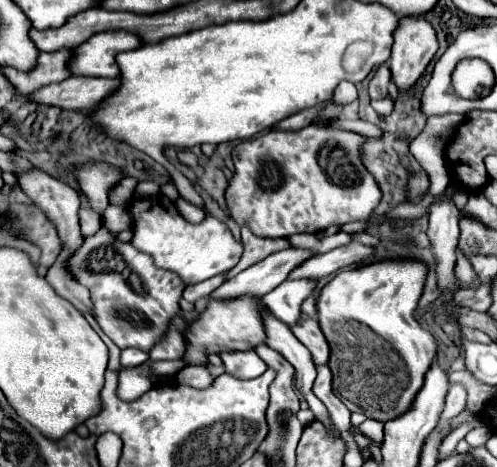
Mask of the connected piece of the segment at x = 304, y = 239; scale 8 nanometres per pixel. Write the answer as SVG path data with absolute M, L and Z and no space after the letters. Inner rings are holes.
M336 233L336 235L330 235L322 241L318 241L312 234L295 234L292 237L288 237L290 245L292 247L298 247L298 249L308 249L312 253L324 253L324 251L330 251L334 247L340 247L340 245L346 245L350 243L350 235L348 233Z

